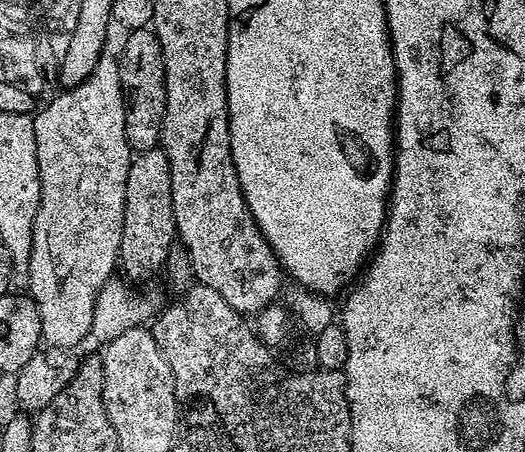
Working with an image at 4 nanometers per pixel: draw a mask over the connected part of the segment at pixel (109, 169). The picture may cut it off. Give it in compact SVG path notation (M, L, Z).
M103 53L98 63L87 74L80 85L59 90L59 95L47 107L42 107L38 115L33 116L36 129L36 161L40 165L40 209L36 213L36 225L32 229L32 261L30 262L29 298L33 299L36 309L40 313L42 338L54 347L74 347L82 338L91 334L93 324L93 310L96 309L97 297L101 289L112 279L114 267L119 266L122 250L122 230L124 229L124 205L126 204L126 186L128 185L128 169L132 152L126 136L126 93L122 85L120 62L110 53Z

